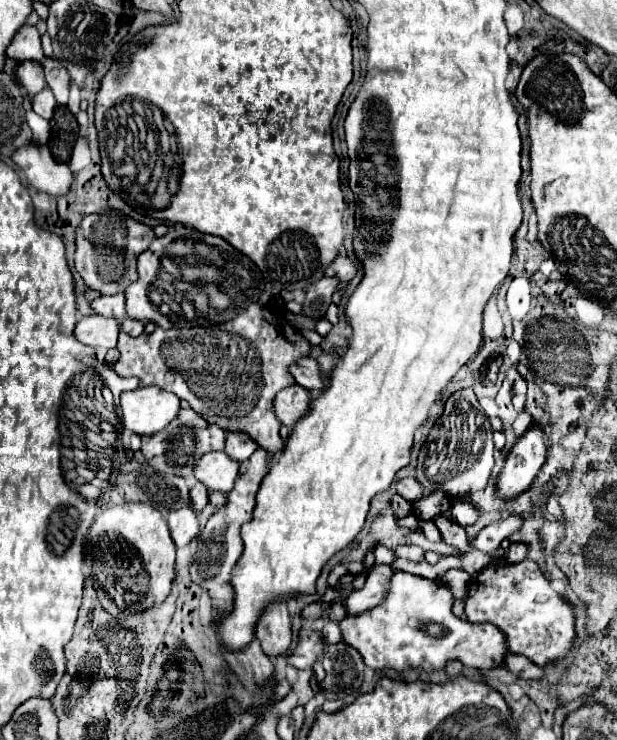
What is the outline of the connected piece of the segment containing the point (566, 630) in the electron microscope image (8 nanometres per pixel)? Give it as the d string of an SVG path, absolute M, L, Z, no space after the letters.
M525 559L515 565L487 565L469 583L465 615L471 623L493 623L507 635L511 653L525 655L537 665L567 657L577 631L573 605L551 589L551 579L537 563Z

